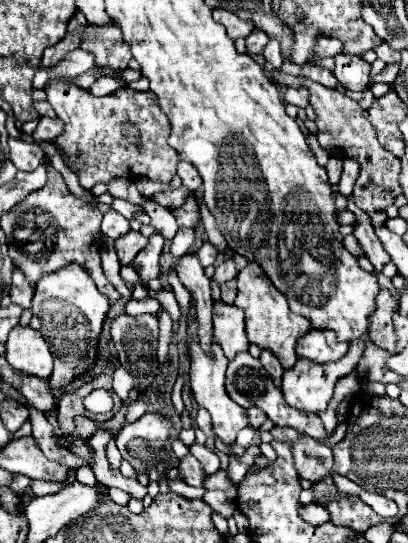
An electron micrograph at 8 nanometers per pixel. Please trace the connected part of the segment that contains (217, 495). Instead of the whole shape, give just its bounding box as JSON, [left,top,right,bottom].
[204,490,236,518]

